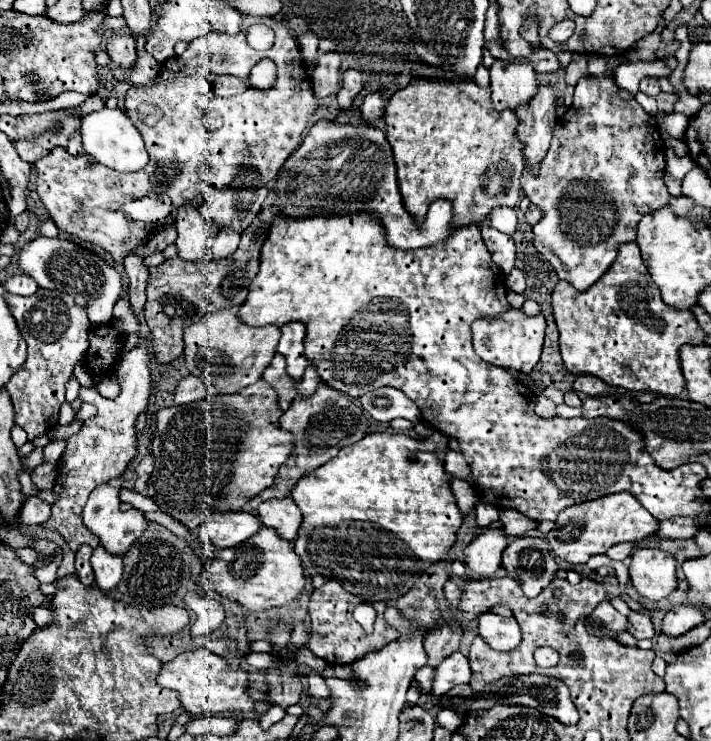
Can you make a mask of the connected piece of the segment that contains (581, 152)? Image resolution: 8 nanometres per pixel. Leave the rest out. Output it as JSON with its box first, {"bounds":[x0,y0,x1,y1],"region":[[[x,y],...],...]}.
{"bounds":[521,57,671,291],"region":[[[607,57],[607,71],[605,75],[601,77],[595,77],[595,75],[587,75],[587,77],[581,77],[581,81],[577,83],[575,87],[575,95],[573,95],[573,105],[567,109],[567,113],[563,117],[557,119],[557,125],[555,125],[555,131],[553,131],[553,139],[551,139],[551,147],[545,155],[545,159],[541,161],[541,167],[537,169],[537,173],[533,173],[533,169],[529,169],[529,163],[525,163],[525,171],[521,175],[521,189],[523,193],[529,197],[531,203],[535,203],[543,217],[537,225],[533,225],[533,245],[537,247],[537,251],[553,265],[553,269],[557,271],[559,279],[571,283],[575,289],[579,291],[585,291],[589,289],[609,267],[611,263],[615,261],[617,257],[617,245],[621,243],[629,243],[629,241],[635,241],[635,235],[637,235],[637,223],[639,219],[649,213],[649,211],[657,211],[661,207],[667,205],[667,201],[671,199],[665,183],[663,183],[663,175],[665,175],[665,143],[659,135],[659,129],[657,129],[657,123],[655,123],[655,117],[647,115],[643,111],[643,107],[635,101],[635,97],[623,89],[617,87],[611,71],[621,63],[621,57]]]}

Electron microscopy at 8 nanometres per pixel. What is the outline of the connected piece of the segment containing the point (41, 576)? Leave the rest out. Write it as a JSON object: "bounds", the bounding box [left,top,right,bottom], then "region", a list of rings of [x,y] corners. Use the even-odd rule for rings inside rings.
{"bounds":[35,559,59,583],"region":[[[53,559],[49,565],[45,565],[45,567],[39,567],[35,573],[37,573],[37,579],[41,581],[40,583],[55,583],[57,581],[57,577],[55,577],[55,571],[57,571],[57,567],[59,567],[59,559]]]}

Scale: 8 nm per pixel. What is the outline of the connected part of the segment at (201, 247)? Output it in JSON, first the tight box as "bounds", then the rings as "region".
{"bounds":[175,203,217,261],"region":[[[189,203],[181,205],[177,209],[177,231],[179,237],[175,241],[179,249],[179,257],[185,261],[199,261],[209,257],[209,243],[217,235],[217,225],[211,221],[205,221],[201,217],[199,207],[193,207]]]}

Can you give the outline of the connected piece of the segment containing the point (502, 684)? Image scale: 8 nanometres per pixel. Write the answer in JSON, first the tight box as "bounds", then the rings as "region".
{"bounds":[449,673,579,725],"region":[[[531,673],[531,675],[517,675],[517,677],[503,677],[495,683],[489,683],[481,693],[473,693],[469,685],[457,685],[449,691],[449,695],[459,695],[465,699],[477,699],[477,707],[475,709],[489,709],[495,705],[495,701],[503,701],[509,705],[527,705],[527,707],[535,707],[545,715],[551,715],[555,719],[559,719],[565,725],[575,725],[579,721],[579,713],[569,697],[569,689],[567,685],[563,685],[561,679],[555,679],[551,675],[543,675],[543,673]]]}

